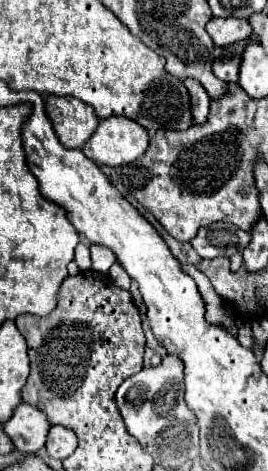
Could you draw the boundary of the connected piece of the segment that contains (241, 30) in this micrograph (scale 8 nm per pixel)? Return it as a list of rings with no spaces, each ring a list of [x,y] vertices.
[[[212,18],[206,26],[216,46],[228,46],[238,40],[246,40],[252,34],[252,26],[242,18]]]

